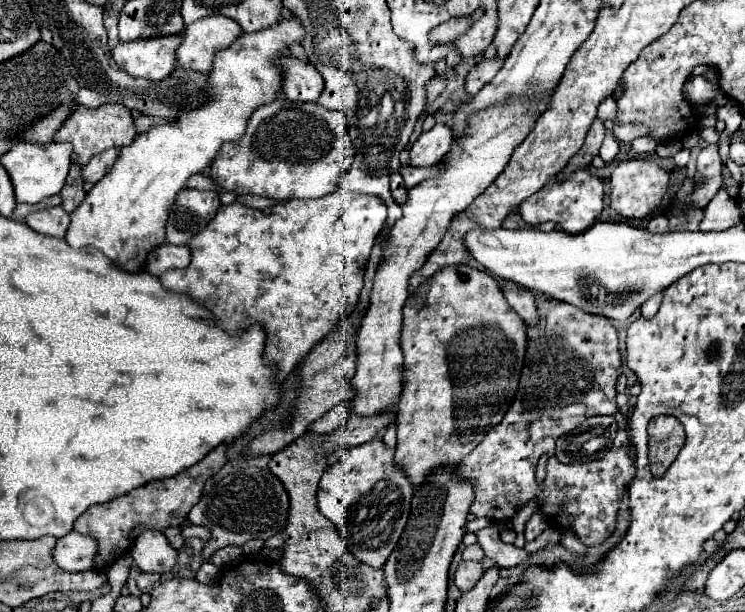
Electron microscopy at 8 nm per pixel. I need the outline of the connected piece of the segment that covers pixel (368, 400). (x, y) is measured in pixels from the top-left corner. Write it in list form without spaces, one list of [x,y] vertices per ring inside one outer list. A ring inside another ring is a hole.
[[[550,97],[538,101],[538,105],[510,105],[510,109],[488,109],[478,117],[468,121],[466,135],[450,147],[444,155],[448,165],[446,173],[426,179],[420,185],[408,191],[408,201],[402,205],[402,219],[398,219],[388,237],[388,245],[382,253],[382,263],[378,265],[374,287],[370,293],[370,307],[362,319],[358,331],[358,361],[356,377],[352,387],[356,397],[352,399],[354,411],[358,415],[374,415],[386,409],[392,409],[402,391],[402,349],[400,349],[400,331],[402,331],[402,307],[408,299],[408,279],[410,273],[416,273],[424,261],[426,253],[438,245],[442,229],[450,223],[454,213],[460,213],[502,173],[514,147],[530,133],[534,121],[546,109]]]

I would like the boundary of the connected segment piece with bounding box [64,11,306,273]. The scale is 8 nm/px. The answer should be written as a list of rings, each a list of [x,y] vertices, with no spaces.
[[[286,11],[266,31],[240,33],[228,49],[216,51],[214,67],[208,73],[206,99],[196,109],[180,111],[174,121],[164,123],[164,125],[154,125],[146,133],[136,135],[132,145],[118,149],[118,159],[116,159],[114,167],[110,169],[110,173],[106,173],[86,193],[82,205],[70,215],[72,223],[64,237],[68,241],[68,245],[74,249],[96,247],[108,259],[112,259],[120,269],[124,269],[128,273],[144,273],[148,253],[166,243],[166,221],[168,221],[170,209],[176,201],[176,195],[186,187],[186,181],[192,175],[204,173],[210,169],[216,153],[220,151],[220,147],[224,143],[238,141],[244,135],[248,119],[256,111],[256,107],[272,103],[278,97],[282,97],[284,71],[278,61],[284,57],[290,57],[290,45],[302,43],[304,37],[306,37],[306,29],[304,29],[302,21]]]

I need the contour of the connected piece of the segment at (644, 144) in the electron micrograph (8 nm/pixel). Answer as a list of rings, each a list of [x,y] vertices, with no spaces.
[[[638,137],[634,139],[634,155],[644,155],[644,153],[652,153],[656,149],[656,141],[652,137]]]

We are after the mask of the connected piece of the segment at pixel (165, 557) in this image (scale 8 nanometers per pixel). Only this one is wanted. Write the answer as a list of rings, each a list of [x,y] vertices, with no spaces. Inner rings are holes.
[[[146,531],[134,541],[130,555],[144,573],[166,573],[176,563],[176,549],[160,531]]]

